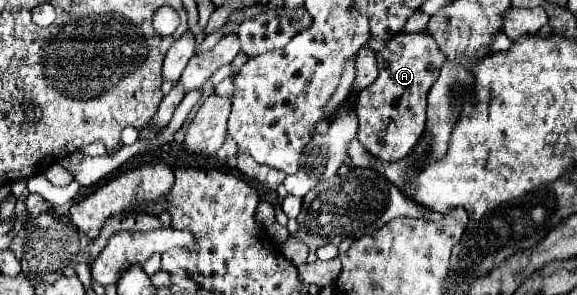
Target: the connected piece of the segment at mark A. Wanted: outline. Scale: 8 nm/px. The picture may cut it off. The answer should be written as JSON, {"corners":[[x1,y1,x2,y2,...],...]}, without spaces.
{"corners":[[428,29,418,33,398,33,376,51,378,79,356,97,358,139,380,161,400,161,420,141,426,125,426,95,438,79,444,51]]}

